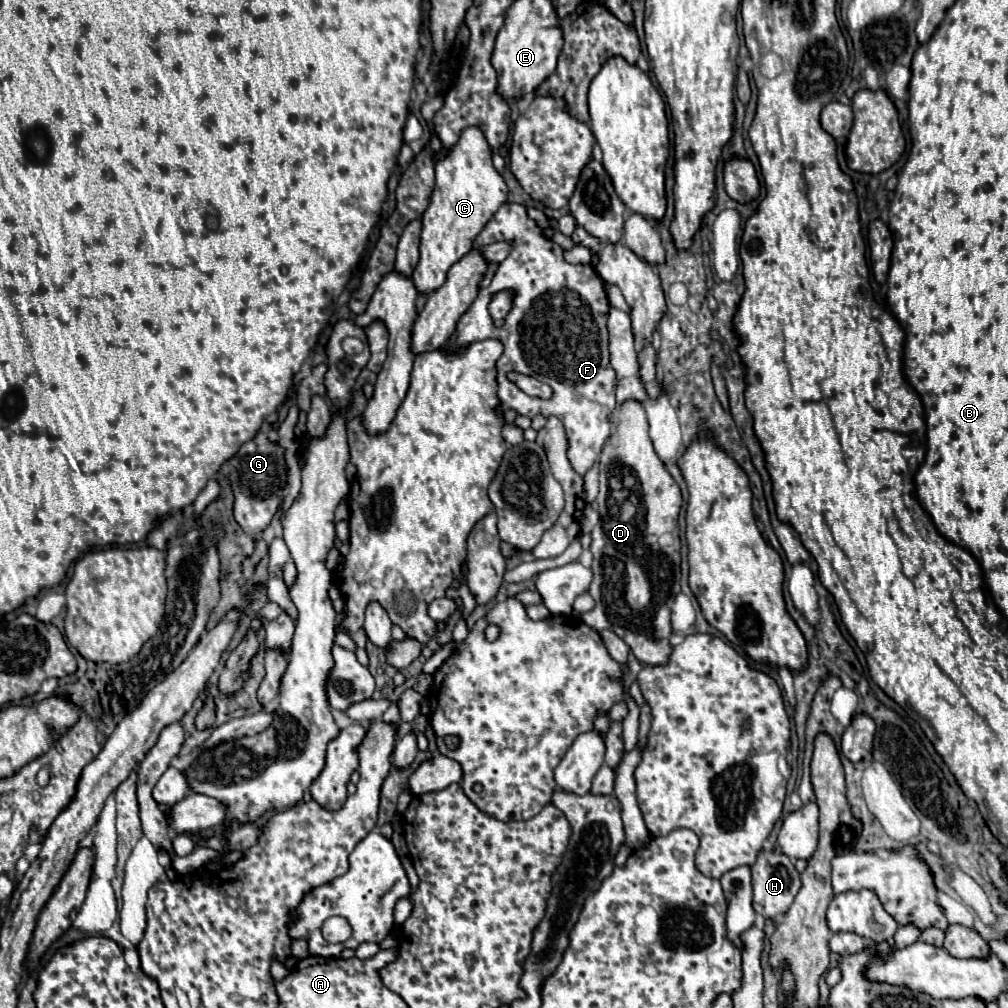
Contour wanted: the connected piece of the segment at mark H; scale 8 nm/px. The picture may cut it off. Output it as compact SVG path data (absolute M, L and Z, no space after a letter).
M778 849L760 851L752 865L754 911L766 919L786 913L800 889L800 873Z

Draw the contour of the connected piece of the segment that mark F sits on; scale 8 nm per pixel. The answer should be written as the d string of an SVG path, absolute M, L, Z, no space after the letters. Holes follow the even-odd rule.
M506 203L498 209L498 213L490 219L490 223L484 227L484 231L476 237L476 245L490 245L510 241L512 251L510 255L498 265L490 287L480 289L474 303L468 307L468 311L460 317L456 327L456 337L450 341L448 349L452 353L458 353L458 349L464 349L472 341L480 341L486 337L496 337L504 343L504 353L498 361L498 415L504 415L506 411L516 411L518 415L534 417L534 415L556 415L566 429L568 435L568 459L572 467L584 475L592 463L600 457L600 451L612 431L610 415L616 409L614 399L614 371L608 361L608 331L606 331L606 315L608 315L608 297L604 291L604 281L598 277L596 269L592 265L570 265L562 257L562 247L548 239L542 231L542 227L528 217L524 205ZM498 291L512 291L512 309L504 317L504 325L496 327L492 321L492 315L488 311L490 297ZM508 373L522 373L528 377L534 377L538 381L548 383L554 389L554 395L550 399L536 399L526 395L508 379Z

